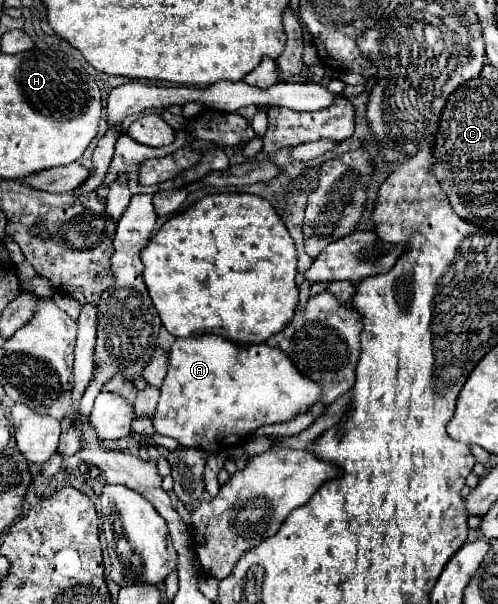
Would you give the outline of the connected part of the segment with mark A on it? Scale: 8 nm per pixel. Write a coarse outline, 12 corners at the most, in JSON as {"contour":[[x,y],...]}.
{"contour":[[176,339],[154,429],[218,453],[318,403],[280,349]]}

